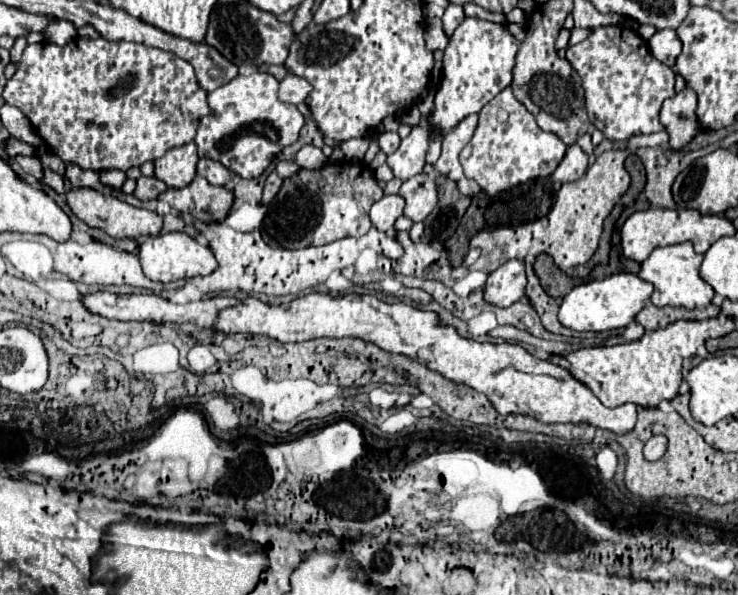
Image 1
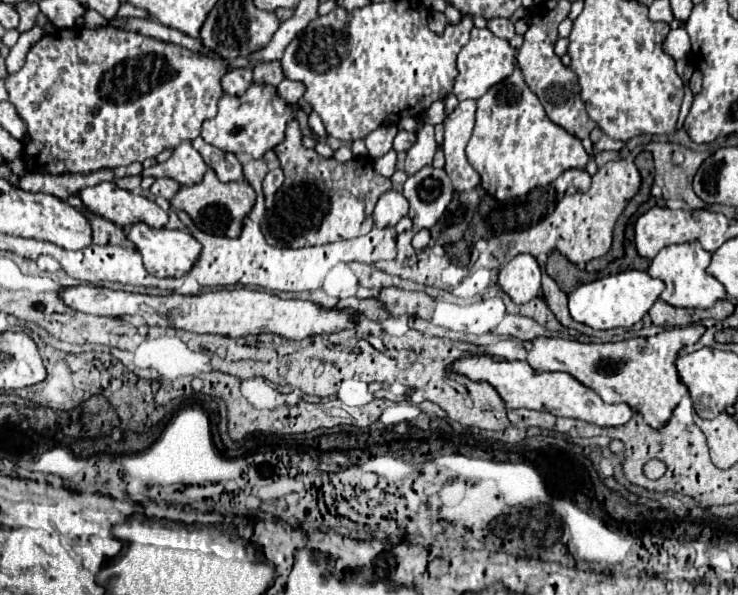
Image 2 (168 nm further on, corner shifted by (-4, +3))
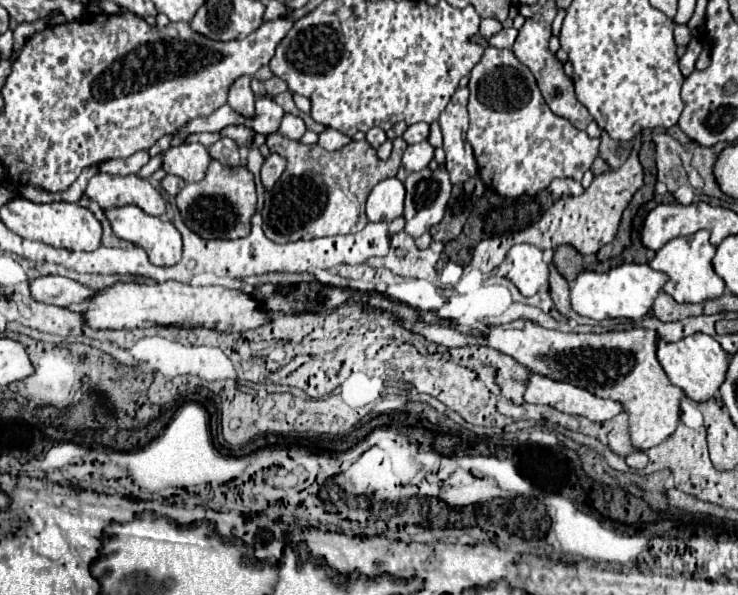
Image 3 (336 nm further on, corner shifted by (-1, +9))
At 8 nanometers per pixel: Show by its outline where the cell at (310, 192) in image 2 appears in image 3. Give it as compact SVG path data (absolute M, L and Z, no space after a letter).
M270 134L266 144L270 152L278 152L288 160L282 178L274 184L270 200L262 210L264 234L274 242L314 240L320 236L360 232L368 223L365 206L370 190L380 180L396 176L400 158L408 146L404 138L396 138L392 156L388 160L380 160L366 140L352 140L336 152L328 152L318 144L306 146L302 142L286 140L278 134Z

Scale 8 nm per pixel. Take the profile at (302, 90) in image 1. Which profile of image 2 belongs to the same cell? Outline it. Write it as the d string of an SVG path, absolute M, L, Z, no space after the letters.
M285 78L285 80L277 86L277 92L279 92L279 96L281 96L283 100L287 100L289 104L297 104L297 102L303 98L303 94L305 94L305 84Z

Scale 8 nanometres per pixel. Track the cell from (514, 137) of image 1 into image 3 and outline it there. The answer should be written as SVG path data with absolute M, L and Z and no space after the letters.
M488 46L482 60L472 68L468 82L470 98L470 128L468 142L474 148L474 156L478 162L480 178L500 196L518 198L522 194L534 196L540 190L546 190L554 178L574 178L582 180L584 172L590 170L594 158L598 156L598 138L590 138L586 132L574 128L570 120L556 116L544 102L532 72L514 56L512 50L498 50Z

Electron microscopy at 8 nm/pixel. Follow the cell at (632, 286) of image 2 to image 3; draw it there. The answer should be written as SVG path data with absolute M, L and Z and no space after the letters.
M622 264L608 272L582 272L570 286L570 300L574 312L594 320L604 318L632 318L638 320L652 308L654 298L668 282L666 274L652 270L648 264Z

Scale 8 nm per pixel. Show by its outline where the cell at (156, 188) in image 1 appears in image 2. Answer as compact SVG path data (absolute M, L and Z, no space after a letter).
M155 178L155 182L153 182L153 186L151 186L149 192L153 196L163 196L163 198L171 200L179 188L181 188L181 184L175 182L175 180L171 180L171 178Z

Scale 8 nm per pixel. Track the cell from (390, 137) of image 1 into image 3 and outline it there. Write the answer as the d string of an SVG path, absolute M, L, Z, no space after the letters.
M418 122L418 124L408 126L408 130L402 134L402 138L404 138L408 144L418 144L418 142L426 140L428 134L430 134L430 124Z

